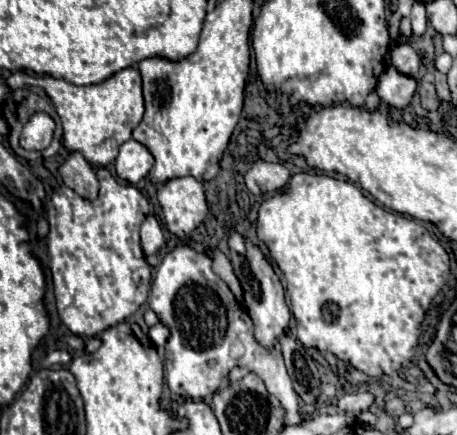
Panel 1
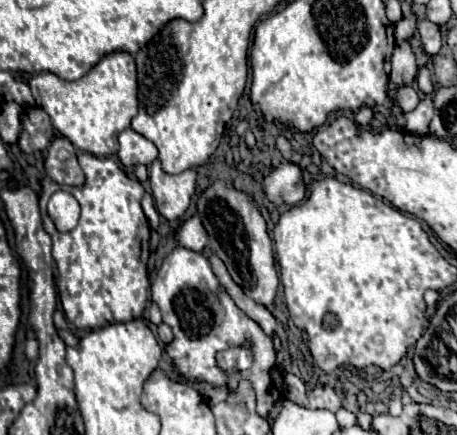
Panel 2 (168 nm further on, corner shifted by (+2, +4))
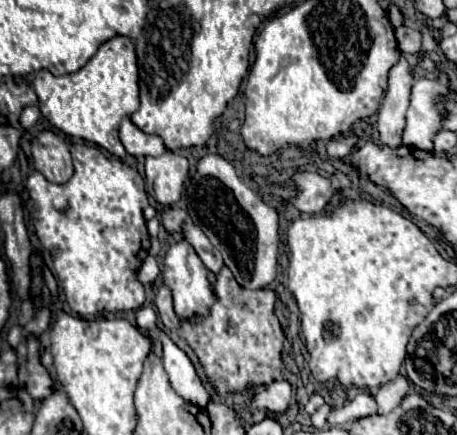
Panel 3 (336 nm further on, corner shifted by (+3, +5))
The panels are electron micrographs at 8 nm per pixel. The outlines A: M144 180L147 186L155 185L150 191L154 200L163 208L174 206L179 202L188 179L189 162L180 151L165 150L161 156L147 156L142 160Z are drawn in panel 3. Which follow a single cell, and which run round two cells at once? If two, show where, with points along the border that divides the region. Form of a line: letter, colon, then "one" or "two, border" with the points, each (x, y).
A: one

